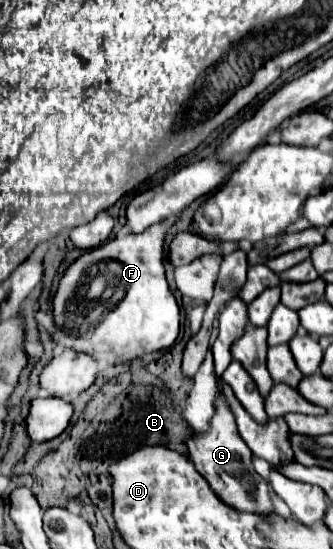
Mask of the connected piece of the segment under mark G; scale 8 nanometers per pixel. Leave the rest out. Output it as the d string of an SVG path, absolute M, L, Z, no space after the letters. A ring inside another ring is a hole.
M218 396L218 408L210 424L210 432L204 436L192 436L188 440L188 450L190 450L190 460L194 462L196 470L206 478L214 494L228 506L242 510L242 512L252 512L260 516L274 514L274 506L268 494L268 482L254 470L252 466L252 452L246 448L244 440L236 432L234 416L228 408L228 404Z

